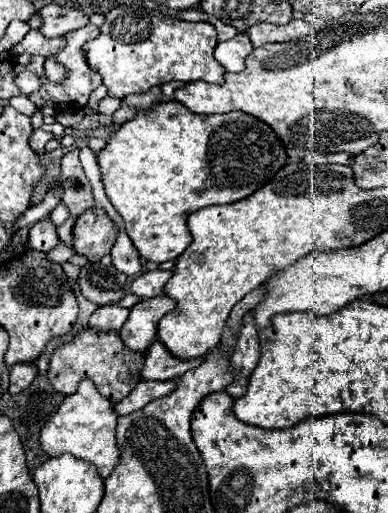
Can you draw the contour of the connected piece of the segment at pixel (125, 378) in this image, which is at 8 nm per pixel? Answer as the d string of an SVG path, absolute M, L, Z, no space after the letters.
M88 329L88 343L78 333L70 343L60 345L54 349L50 367L48 367L48 381L54 387L54 391L62 395L70 395L76 391L80 379L88 377L98 387L98 393L112 403L122 401L140 381L140 367L144 365L144 353L136 353L124 347L124 343L118 339L116 331L100 333L94 329Z

